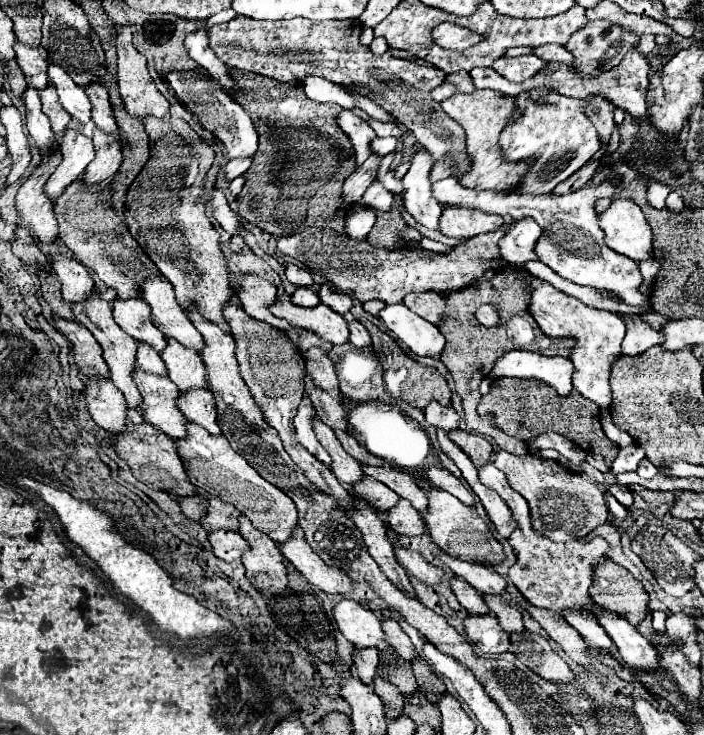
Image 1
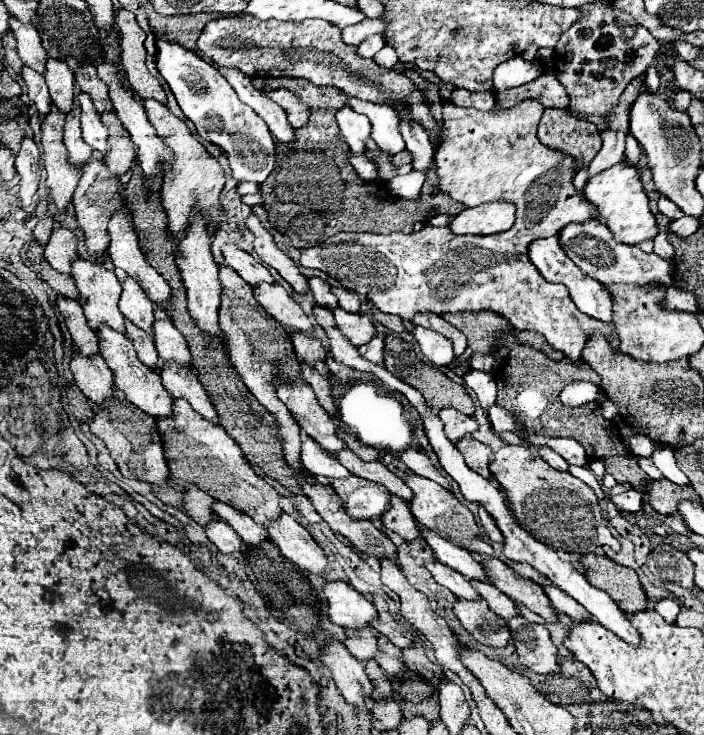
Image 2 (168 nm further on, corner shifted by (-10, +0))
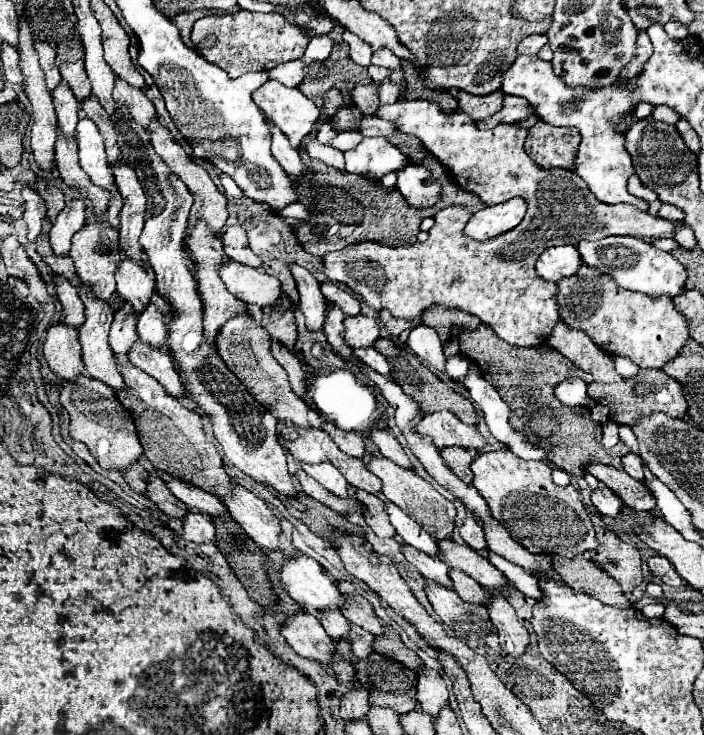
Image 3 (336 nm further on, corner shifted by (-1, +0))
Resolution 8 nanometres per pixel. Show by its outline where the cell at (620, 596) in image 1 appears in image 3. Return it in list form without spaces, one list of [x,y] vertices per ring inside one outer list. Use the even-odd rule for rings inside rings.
[[[584,555],[566,559],[566,557],[552,557],[554,571],[566,583],[582,583],[582,593],[598,593],[598,601],[610,607],[630,607],[632,603],[622,593],[620,583],[610,577],[604,569],[600,569],[594,561],[586,559]]]

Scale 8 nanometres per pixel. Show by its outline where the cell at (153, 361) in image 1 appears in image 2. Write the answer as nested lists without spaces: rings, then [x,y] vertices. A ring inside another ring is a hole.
[[[125,319],[125,329],[127,329],[127,337],[131,339],[135,351],[137,351],[137,357],[141,363],[145,363],[147,367],[155,369],[157,367],[157,361],[159,361],[159,355],[157,355],[157,349],[155,349],[155,343],[153,343],[153,337],[149,333],[145,333],[143,329],[135,327],[131,321]]]

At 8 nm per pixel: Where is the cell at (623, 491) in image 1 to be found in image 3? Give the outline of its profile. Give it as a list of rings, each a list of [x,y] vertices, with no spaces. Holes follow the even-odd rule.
[[[600,483],[600,487],[592,491],[592,503],[598,509],[598,513],[608,515],[608,517],[616,517],[624,505],[622,499],[618,499],[618,495],[610,491],[604,483]]]

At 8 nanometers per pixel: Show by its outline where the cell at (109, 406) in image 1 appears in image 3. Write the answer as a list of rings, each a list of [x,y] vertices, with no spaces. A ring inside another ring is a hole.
[[[56,323],[50,327],[44,341],[44,357],[50,369],[66,381],[74,383],[84,373],[78,331],[66,327],[64,323]]]

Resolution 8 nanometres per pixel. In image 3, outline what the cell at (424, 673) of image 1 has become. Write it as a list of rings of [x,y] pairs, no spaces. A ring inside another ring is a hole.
[[[386,627],[386,629],[384,629],[384,635],[376,637],[374,651],[376,651],[376,653],[382,653],[382,655],[386,655],[386,657],[390,657],[390,659],[400,661],[402,665],[406,665],[406,667],[412,669],[412,671],[420,671],[420,667],[422,667],[422,661],[420,661],[420,657],[416,655],[416,651],[408,649],[408,647],[402,643],[400,635],[398,635],[392,627]]]

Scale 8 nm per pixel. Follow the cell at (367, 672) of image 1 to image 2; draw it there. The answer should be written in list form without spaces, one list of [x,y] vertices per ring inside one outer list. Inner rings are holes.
[[[359,627],[355,631],[345,629],[345,647],[361,661],[369,661],[377,655],[377,637],[371,627]]]

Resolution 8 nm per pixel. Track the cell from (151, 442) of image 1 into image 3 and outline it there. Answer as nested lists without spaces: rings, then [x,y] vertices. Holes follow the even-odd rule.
[[[82,377],[74,383],[64,383],[58,401],[70,413],[70,437],[86,443],[102,469],[124,471],[140,461],[144,449],[140,445],[134,419],[130,411],[118,401],[116,391],[98,379]]]

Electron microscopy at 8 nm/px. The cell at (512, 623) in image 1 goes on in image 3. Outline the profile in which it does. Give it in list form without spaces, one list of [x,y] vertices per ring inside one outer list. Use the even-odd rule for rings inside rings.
[[[450,569],[450,579],[452,579],[452,589],[468,603],[476,603],[476,605],[488,605],[488,591],[480,587],[480,583],[476,583],[472,577],[468,577],[466,573],[458,571],[458,569]]]

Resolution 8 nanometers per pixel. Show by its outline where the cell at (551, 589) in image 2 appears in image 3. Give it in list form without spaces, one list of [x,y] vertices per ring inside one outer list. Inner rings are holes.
[[[494,553],[488,555],[488,561],[490,561],[496,569],[500,569],[518,591],[526,593],[526,595],[532,597],[532,599],[540,599],[540,595],[542,595],[540,581],[538,581],[530,571],[526,571],[526,569],[522,569],[522,567],[518,567],[518,565],[514,565],[514,563],[498,557],[498,555],[494,555]]]

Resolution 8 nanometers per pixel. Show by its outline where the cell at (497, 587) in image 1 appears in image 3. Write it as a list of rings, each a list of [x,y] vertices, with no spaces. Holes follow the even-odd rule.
[[[386,503],[386,511],[390,517],[390,523],[394,525],[396,533],[404,539],[404,543],[416,547],[418,551],[430,555],[430,557],[438,557],[440,555],[440,547],[438,543],[412,519],[408,517],[404,511],[400,511],[400,507],[394,507],[394,503]]]

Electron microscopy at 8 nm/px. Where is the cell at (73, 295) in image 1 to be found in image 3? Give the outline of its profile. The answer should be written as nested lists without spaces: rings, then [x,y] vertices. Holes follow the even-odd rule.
[[[84,199],[68,201],[66,207],[60,211],[60,215],[56,217],[56,221],[48,233],[54,255],[58,255],[58,257],[66,255],[66,251],[70,249],[72,235],[78,229],[82,229],[82,225],[84,225],[84,211],[86,211]]]

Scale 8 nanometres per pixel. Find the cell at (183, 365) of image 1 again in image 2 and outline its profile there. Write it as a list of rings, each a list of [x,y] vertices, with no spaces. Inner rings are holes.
[[[157,319],[153,323],[153,341],[161,359],[173,359],[181,365],[191,363],[191,353],[181,331],[171,323],[171,319]]]

